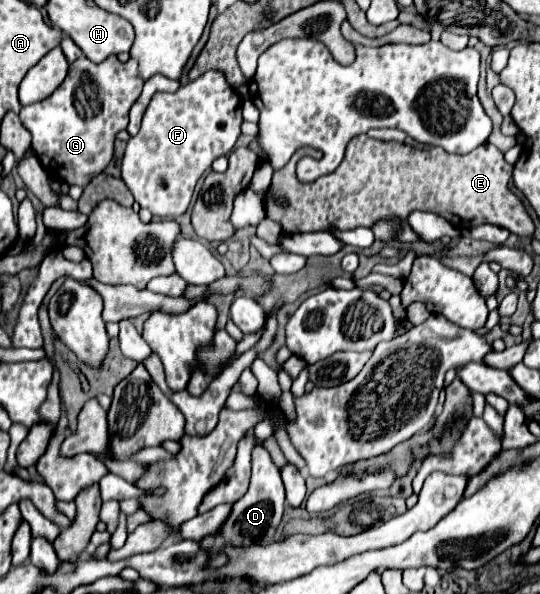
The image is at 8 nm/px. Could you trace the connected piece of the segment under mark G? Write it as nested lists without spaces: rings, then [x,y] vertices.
[[[85,56],[69,64],[65,80],[59,88],[41,102],[23,106],[19,112],[21,124],[31,132],[31,146],[49,178],[87,186],[93,176],[113,160],[115,134],[127,128],[127,112],[139,98],[143,80],[137,72],[137,62],[129,58],[121,62],[109,56],[103,62],[91,62]]]

